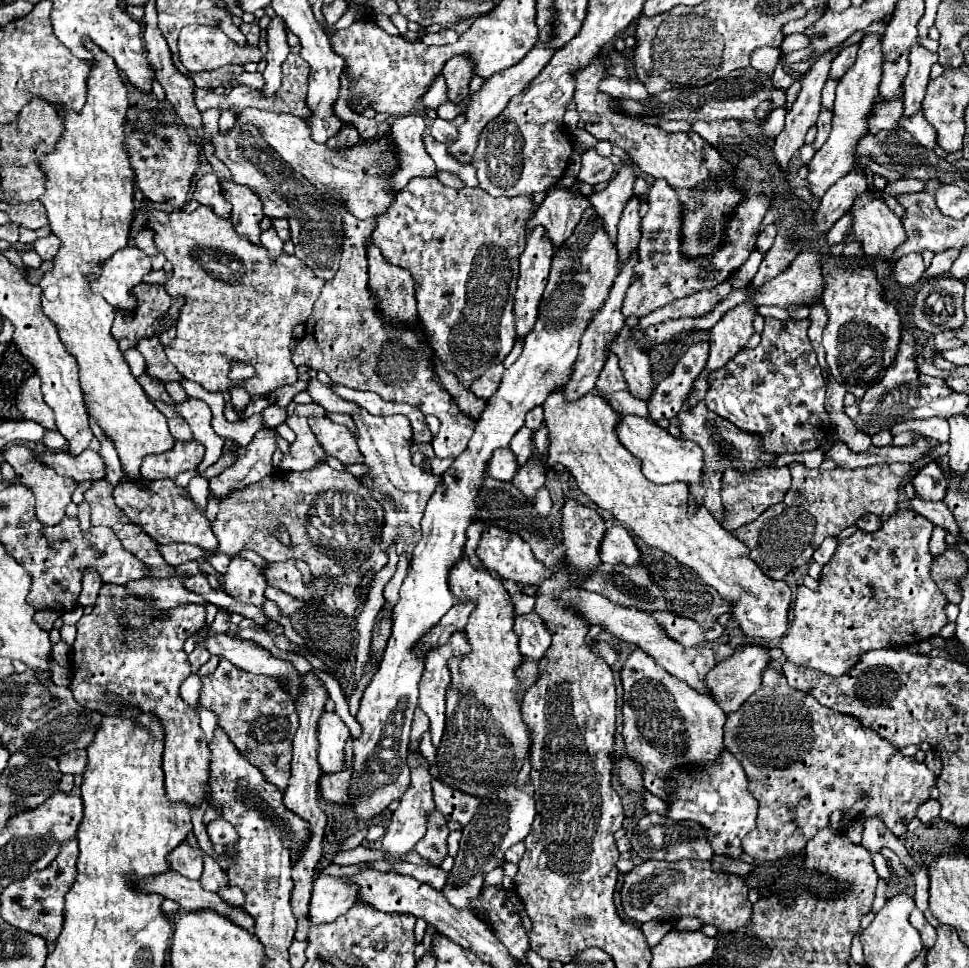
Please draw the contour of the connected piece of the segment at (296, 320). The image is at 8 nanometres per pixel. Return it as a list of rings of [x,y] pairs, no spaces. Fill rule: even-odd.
[[[200,205],[194,213],[172,211],[170,223],[160,225],[154,217],[146,221],[146,227],[154,229],[154,245],[166,259],[174,265],[172,279],[166,283],[168,295],[184,295],[186,303],[180,311],[176,337],[174,341],[164,347],[168,361],[180,371],[182,377],[188,377],[200,383],[206,391],[230,391],[234,387],[246,389],[250,395],[272,393],[284,385],[296,383],[296,365],[290,359],[290,343],[294,341],[294,327],[304,325],[312,313],[312,307],[324,287],[324,279],[316,277],[316,273],[300,263],[294,255],[282,253],[276,261],[268,257],[268,249],[260,243],[248,243],[244,235],[236,235],[232,227],[232,215],[228,219],[220,219],[212,211],[212,207]],[[234,361],[242,361],[254,367],[256,375],[246,379],[244,383],[232,383],[228,379],[230,365]]]

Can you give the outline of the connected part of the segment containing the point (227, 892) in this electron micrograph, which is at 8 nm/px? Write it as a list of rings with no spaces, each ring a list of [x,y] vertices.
[[[222,887],[222,889],[218,891],[218,895],[220,895],[226,903],[230,903],[230,905],[236,905],[236,907],[242,907],[242,905],[244,905],[244,895],[242,895],[242,891],[240,891],[238,887]]]

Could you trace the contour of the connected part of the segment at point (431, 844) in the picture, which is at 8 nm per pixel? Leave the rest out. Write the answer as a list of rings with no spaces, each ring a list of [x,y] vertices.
[[[434,811],[432,815],[428,815],[428,831],[416,845],[416,851],[424,859],[432,861],[432,865],[438,867],[442,863],[442,859],[448,855],[448,843],[446,843],[448,833],[450,833],[450,829],[446,825],[444,815]]]

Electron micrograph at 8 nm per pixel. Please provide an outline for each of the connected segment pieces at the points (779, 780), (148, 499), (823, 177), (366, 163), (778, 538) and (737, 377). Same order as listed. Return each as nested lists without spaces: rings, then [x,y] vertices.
[[[772,667],[762,673],[760,689],[750,695],[736,713],[728,715],[724,725],[724,745],[742,763],[750,781],[748,789],[760,803],[758,825],[742,839],[744,853],[760,863],[780,861],[800,853],[816,831],[828,825],[834,811],[848,813],[854,803],[864,797],[868,797],[868,803],[860,811],[860,819],[878,817],[896,837],[902,837],[906,825],[916,815],[916,807],[930,797],[930,789],[936,785],[934,773],[924,763],[918,763],[914,757],[904,757],[884,737],[876,735],[876,731],[870,727],[866,729],[858,719],[852,719],[852,715],[822,707],[812,695],[790,687],[786,677],[778,675]]]
[[[122,477],[122,483],[114,489],[114,501],[134,523],[138,523],[152,539],[156,539],[162,545],[190,543],[190,545],[198,545],[202,549],[218,547],[216,535],[210,529],[206,511],[202,511],[192,501],[186,487],[178,487],[172,479],[152,481],[152,483],[148,483],[148,491],[146,491],[142,487],[142,483],[130,483],[126,477]]]
[[[866,35],[860,41],[856,63],[846,71],[846,75],[838,81],[836,87],[836,101],[834,101],[834,119],[832,119],[832,131],[828,141],[822,145],[822,149],[816,151],[814,159],[808,163],[810,175],[810,193],[816,199],[822,199],[822,195],[832,187],[840,177],[844,177],[848,171],[852,171],[856,163],[856,143],[860,137],[868,133],[866,119],[872,111],[874,99],[878,95],[878,83],[882,75],[882,47],[880,47],[882,35]]]
[[[244,109],[238,115],[238,125],[252,123],[260,127],[262,137],[268,145],[298,173],[302,173],[320,193],[336,195],[342,199],[342,205],[348,207],[352,215],[358,219],[366,217],[380,217],[392,205],[394,193],[388,189],[390,175],[398,171],[398,153],[394,151],[394,139],[386,135],[384,139],[376,139],[376,143],[368,143],[360,139],[360,143],[342,149],[328,149],[326,143],[312,141],[312,131],[308,131],[308,121],[288,115],[288,113],[274,113],[274,111],[260,111],[260,109]]]
[[[792,463],[792,487],[784,495],[782,503],[768,507],[756,521],[738,527],[732,535],[742,541],[750,549],[750,559],[772,579],[784,579],[792,569],[810,563],[812,553],[820,547],[824,537],[838,535],[846,527],[854,525],[856,519],[862,519],[868,513],[876,513],[880,519],[888,519],[898,511],[898,497],[902,483],[910,477],[912,465],[910,463],[890,463],[890,465],[872,465],[864,469],[830,469],[830,471],[816,471],[806,469],[802,463]]]
[[[766,317],[766,325],[762,331],[762,343],[754,349],[740,351],[730,363],[720,367],[710,375],[710,389],[706,393],[706,407],[720,417],[732,421],[736,427],[744,431],[752,431],[764,437],[768,453],[802,453],[818,449],[822,437],[828,435],[830,419],[824,409],[826,381],[822,369],[816,361],[816,353],[806,335],[810,321],[778,321]]]

